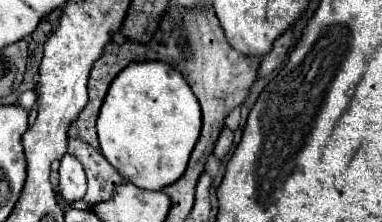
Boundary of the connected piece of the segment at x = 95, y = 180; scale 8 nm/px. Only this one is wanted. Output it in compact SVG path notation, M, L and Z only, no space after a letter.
M68 139L66 153L76 157L88 175L88 191L86 191L84 201L90 205L110 199L112 191L124 181L120 173L112 169L112 165L106 161L102 153L98 153L94 147L90 147L88 143L80 139Z

